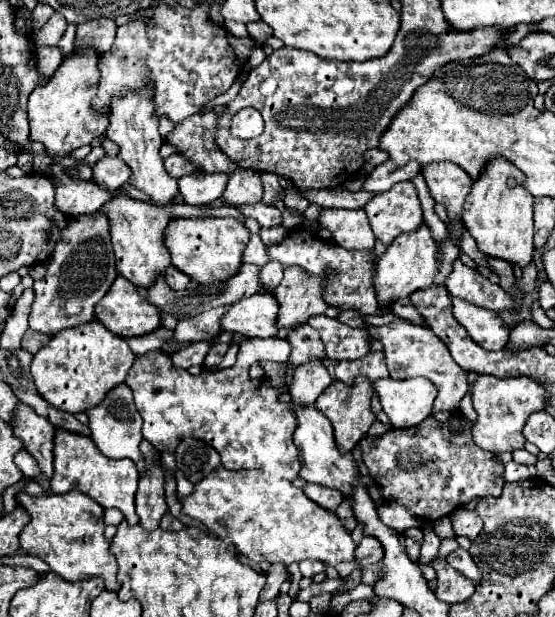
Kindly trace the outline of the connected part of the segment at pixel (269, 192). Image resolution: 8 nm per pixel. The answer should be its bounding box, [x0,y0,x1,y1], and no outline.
[261,173,285,205]

